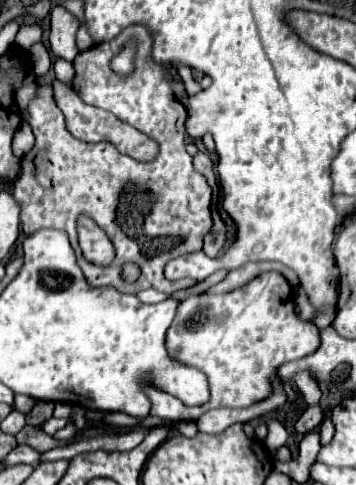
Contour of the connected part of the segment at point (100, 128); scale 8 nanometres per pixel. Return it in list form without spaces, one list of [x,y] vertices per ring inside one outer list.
[[[54,80],[54,96],[56,96],[56,104],[58,108],[62,110],[64,118],[66,118],[66,128],[68,132],[78,138],[78,140],[84,140],[84,142],[112,142],[122,154],[128,154],[132,158],[136,158],[138,162],[150,162],[156,158],[158,154],[158,142],[154,142],[152,138],[148,138],[146,134],[138,132],[136,128],[132,128],[130,124],[118,120],[114,114],[106,112],[106,110],[100,110],[100,108],[94,108],[90,104],[84,104],[80,100],[80,96],[68,88],[66,84]]]

